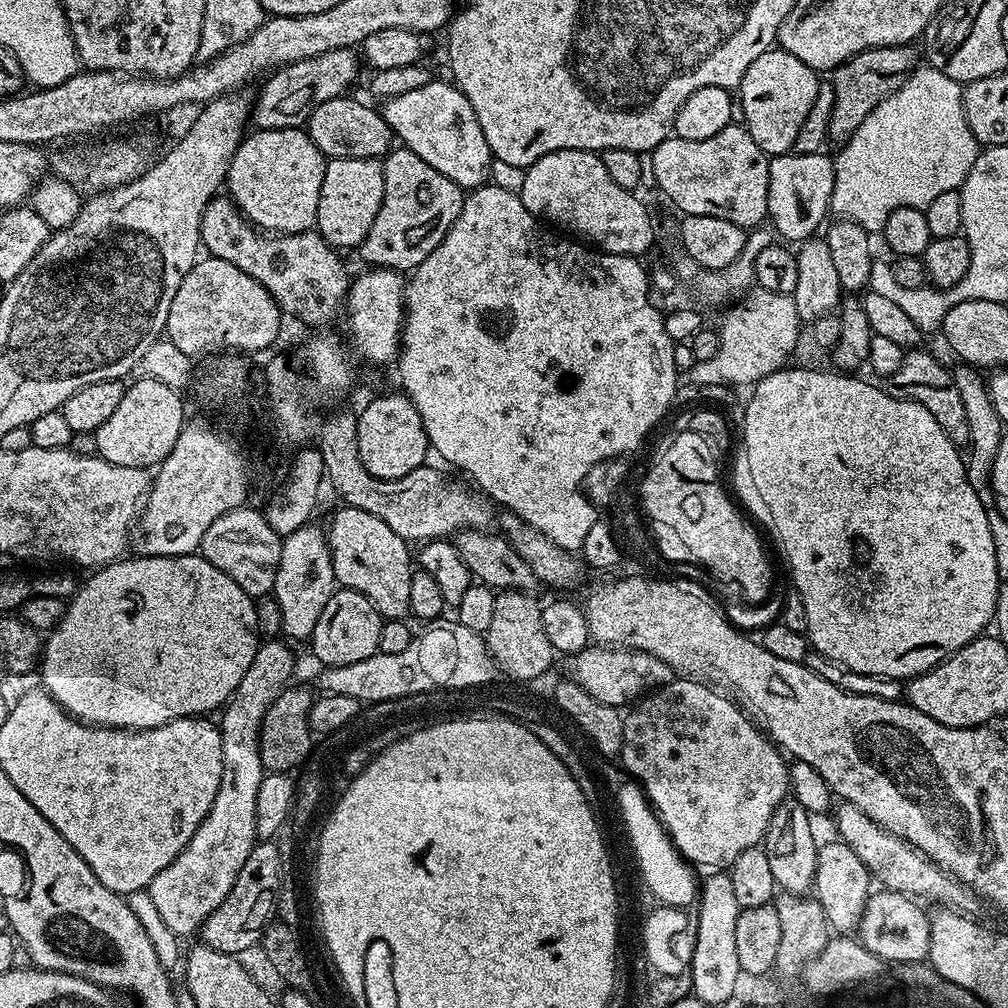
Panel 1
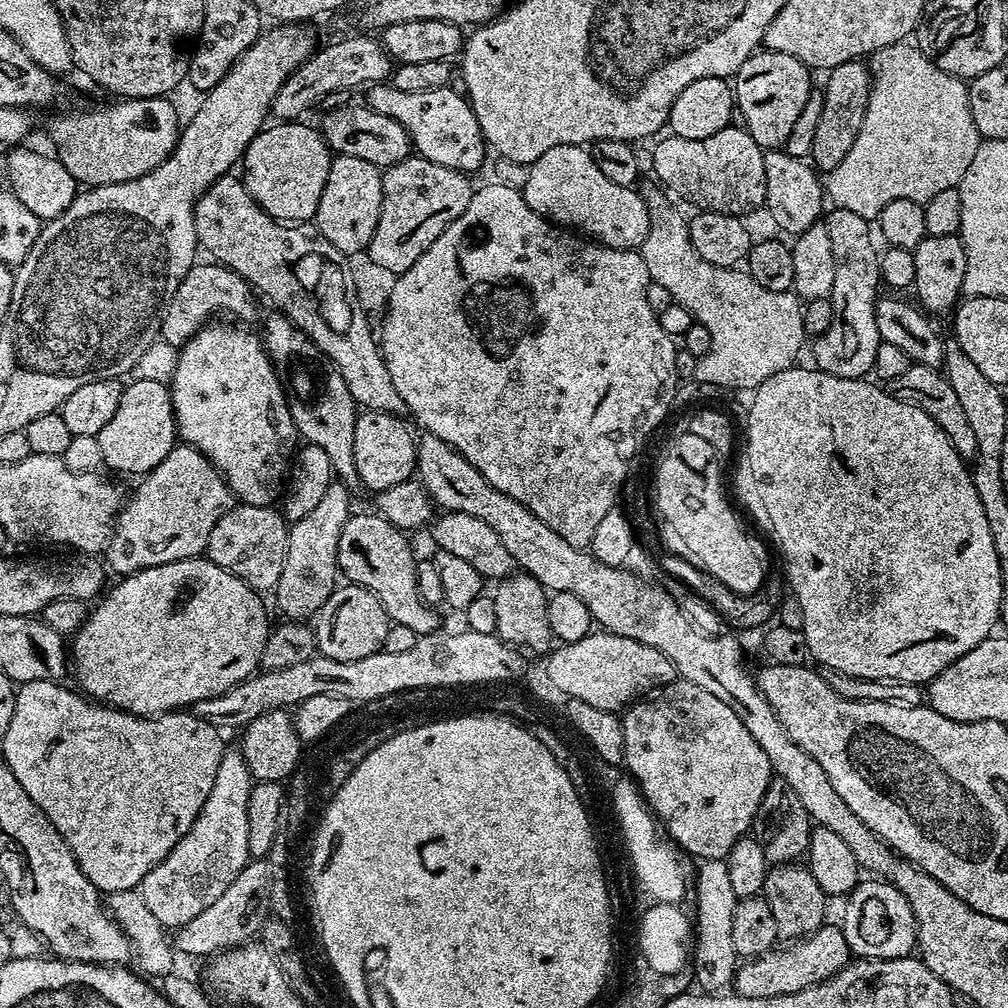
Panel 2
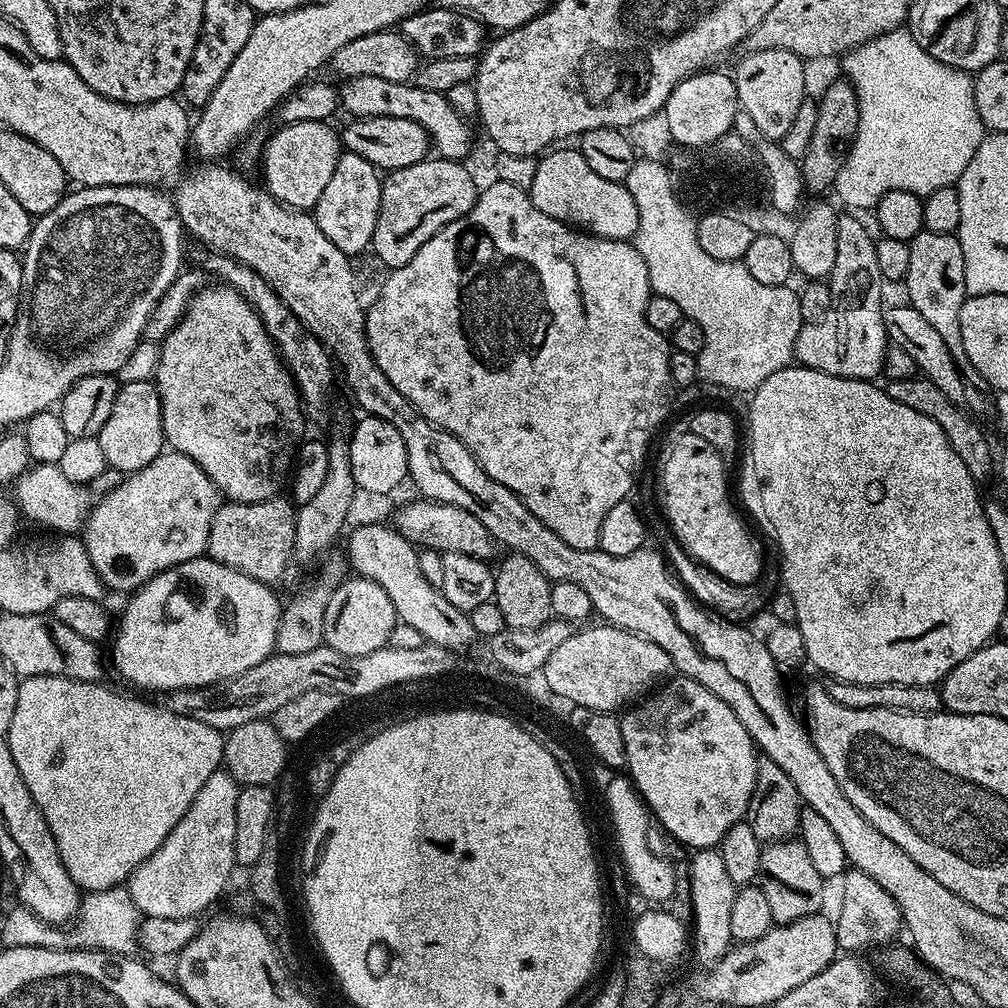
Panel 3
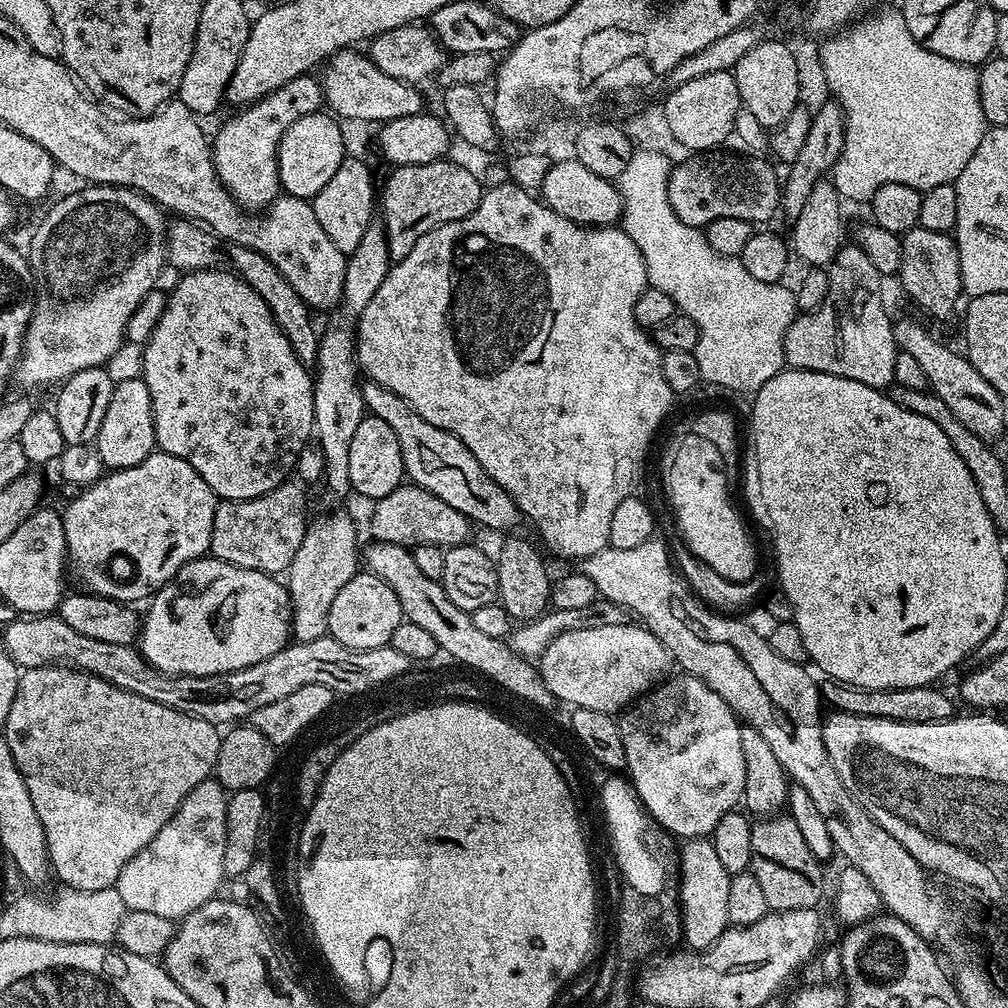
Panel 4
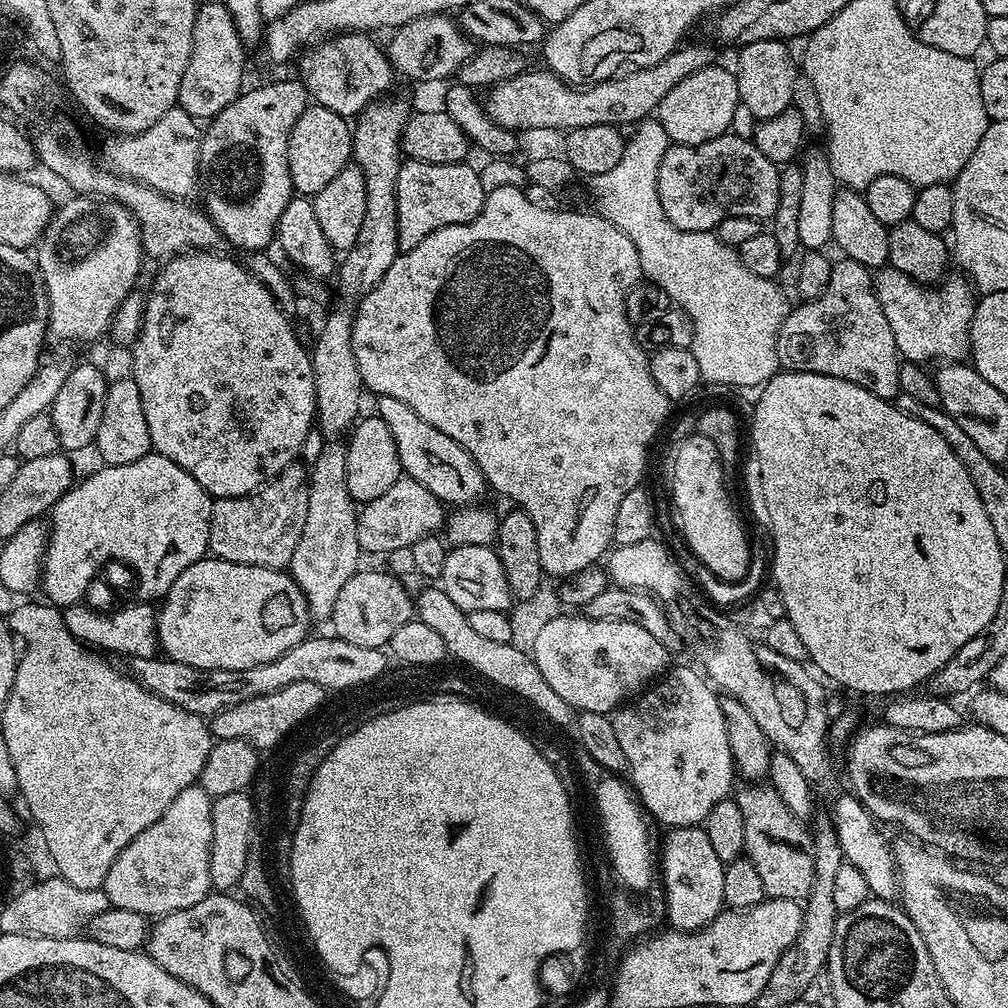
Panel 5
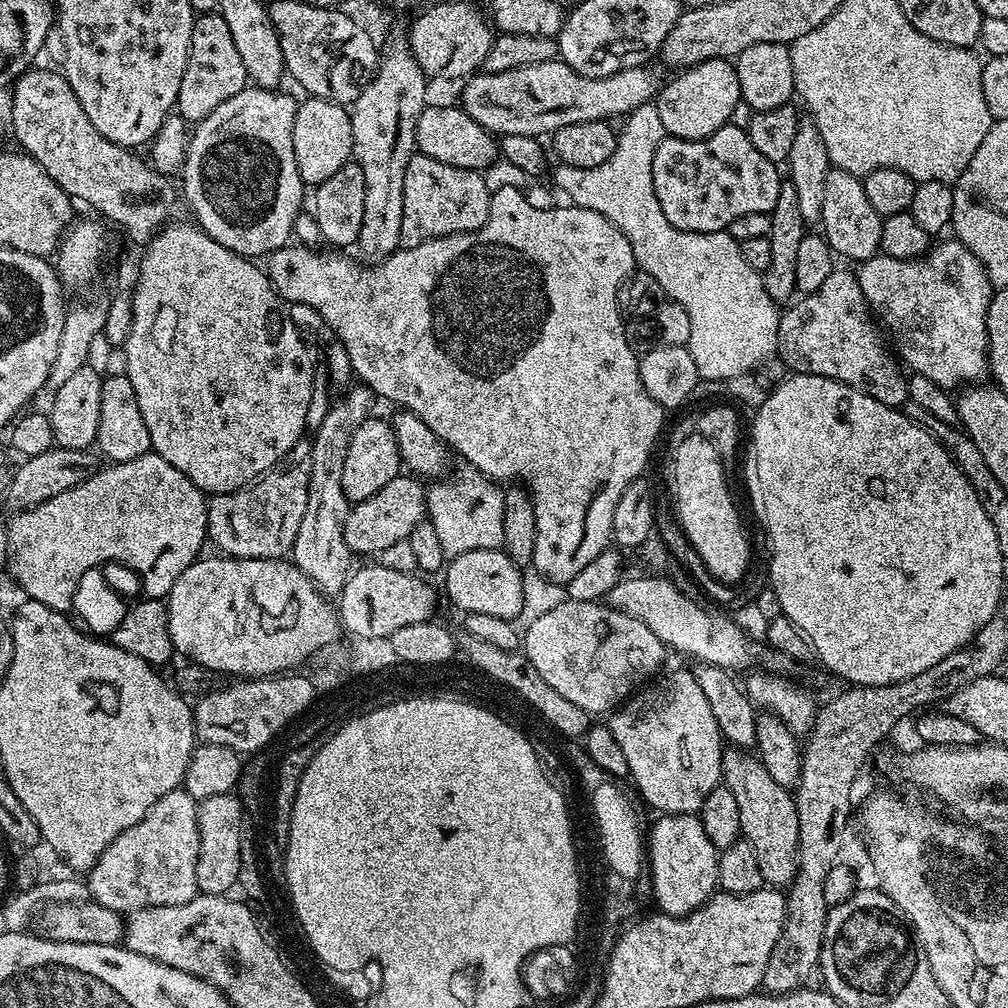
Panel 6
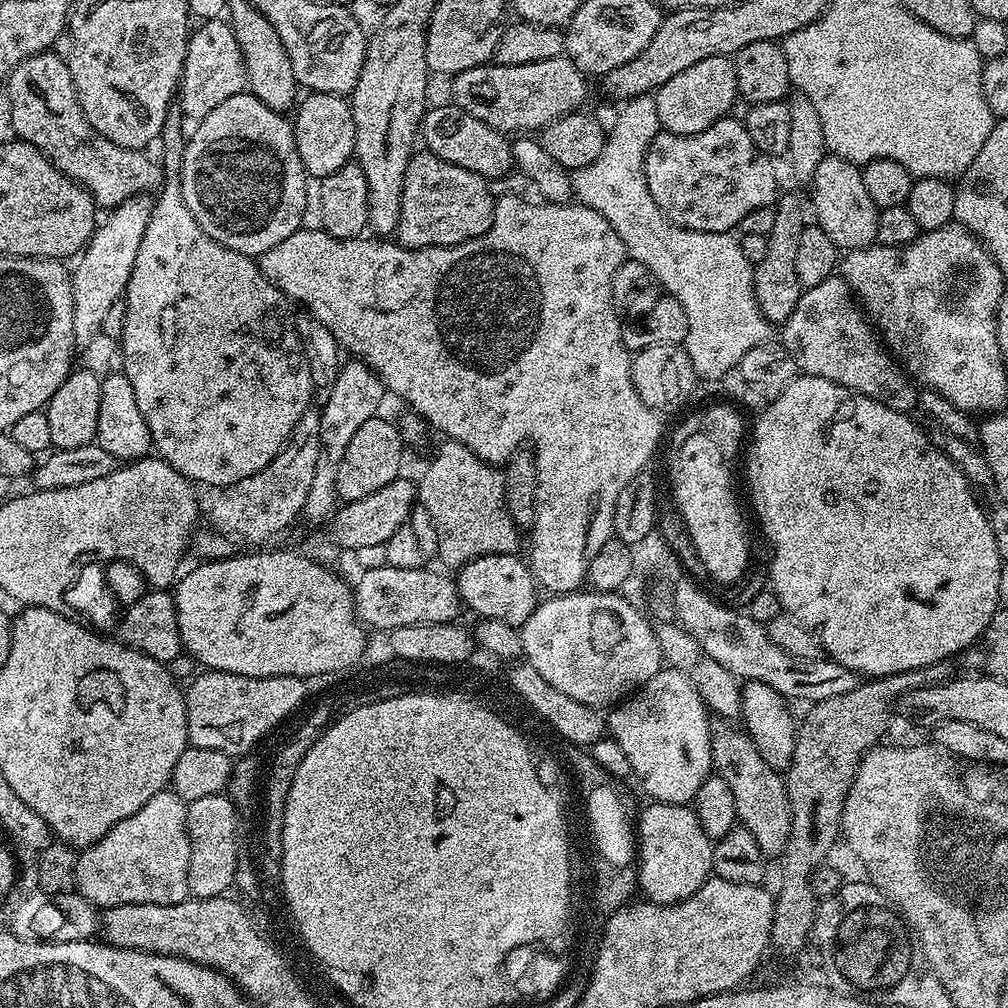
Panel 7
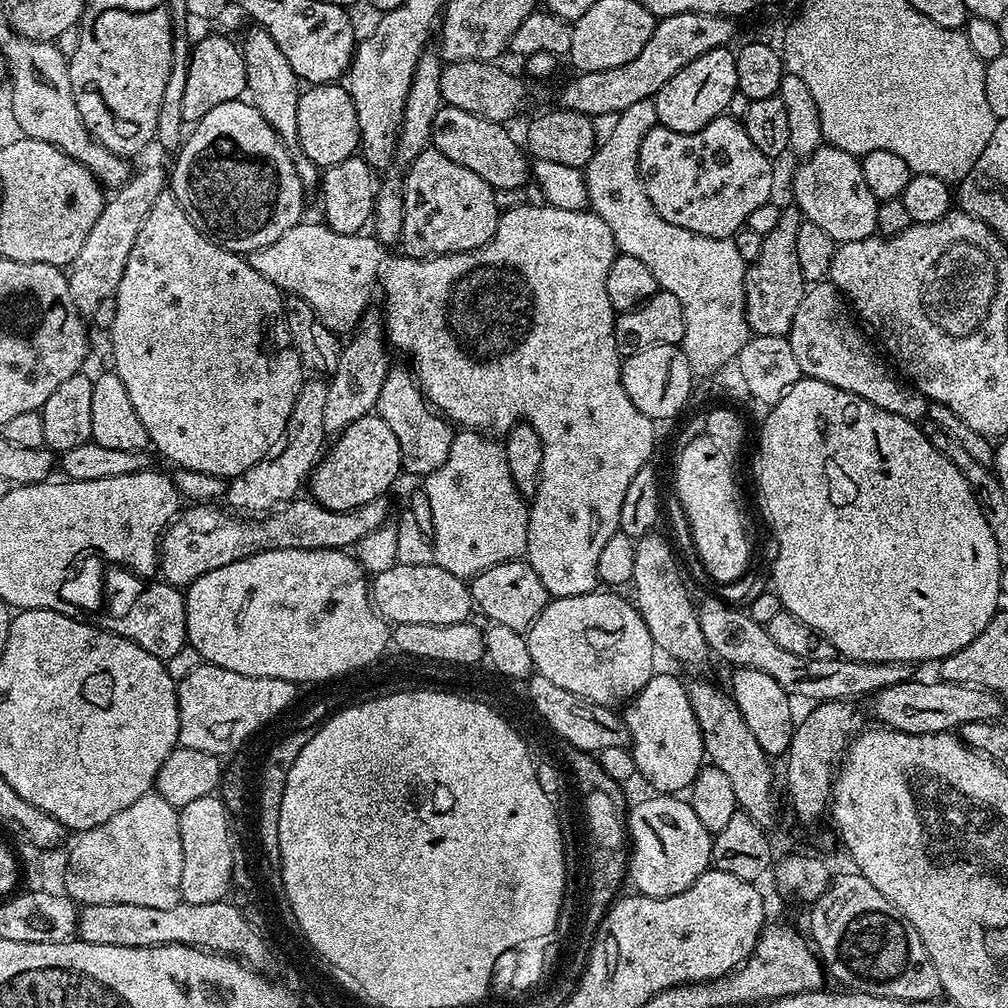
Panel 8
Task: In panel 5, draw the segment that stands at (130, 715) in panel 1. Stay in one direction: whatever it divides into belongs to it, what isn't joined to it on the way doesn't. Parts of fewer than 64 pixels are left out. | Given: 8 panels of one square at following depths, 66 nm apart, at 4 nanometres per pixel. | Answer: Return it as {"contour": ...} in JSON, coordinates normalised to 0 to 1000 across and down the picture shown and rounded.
{"contour":[[[213,554],[197,556],[192,562],[181,565],[177,577],[173,577],[163,590],[155,612],[162,650],[173,657],[185,657],[185,661],[200,665],[248,665],[248,661],[272,657],[272,653],[284,649],[284,645],[304,634],[306,619],[306,598],[294,575],[285,566]]]}

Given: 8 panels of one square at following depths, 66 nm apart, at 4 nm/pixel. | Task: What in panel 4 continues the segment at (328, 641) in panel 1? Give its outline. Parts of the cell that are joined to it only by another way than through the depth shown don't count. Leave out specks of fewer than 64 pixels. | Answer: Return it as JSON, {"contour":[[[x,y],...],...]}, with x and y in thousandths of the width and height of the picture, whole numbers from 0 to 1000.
{"contour":[[[357,565],[351,573],[347,573],[347,577],[343,577],[343,581],[339,581],[339,585],[335,585],[331,598],[327,600],[325,630],[350,647],[371,645],[388,640],[391,625],[395,625],[400,615],[401,606],[395,597],[395,589],[391,589],[379,573],[367,566]]]}

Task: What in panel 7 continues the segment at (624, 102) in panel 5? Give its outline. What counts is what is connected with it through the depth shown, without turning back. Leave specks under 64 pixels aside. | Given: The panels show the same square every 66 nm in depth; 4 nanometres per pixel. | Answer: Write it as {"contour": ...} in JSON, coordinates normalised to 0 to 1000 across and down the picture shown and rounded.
{"contour":[[[563,54],[518,65],[498,65],[485,62],[470,65],[466,69],[458,69],[454,74],[447,76],[446,99],[458,109],[462,109],[462,113],[470,113],[474,121],[482,121],[482,125],[493,127],[495,131],[532,133],[546,121],[580,106],[579,98],[583,95],[583,83],[579,79],[582,79],[580,72],[576,71],[572,63],[567,61],[567,57]]]}

